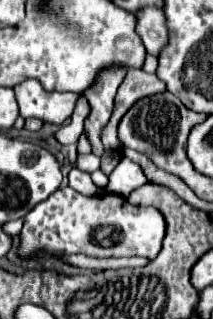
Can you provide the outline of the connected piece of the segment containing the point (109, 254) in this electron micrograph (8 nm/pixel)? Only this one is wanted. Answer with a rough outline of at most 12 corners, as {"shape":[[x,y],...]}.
{"shape":[[58,188],[26,214],[20,258],[162,250],[166,220],[118,194]]}

